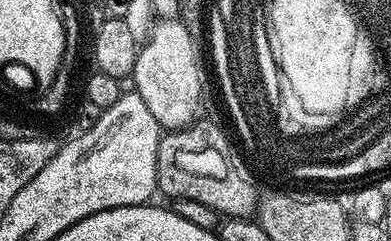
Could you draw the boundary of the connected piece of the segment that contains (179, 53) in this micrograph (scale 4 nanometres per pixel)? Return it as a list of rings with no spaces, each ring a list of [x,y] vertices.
[[[180,18],[161,19],[153,27],[149,40],[140,44],[137,66],[131,76],[135,93],[147,101],[151,117],[162,128],[188,127],[194,122],[197,106],[201,103],[201,51],[193,32],[185,28]]]

